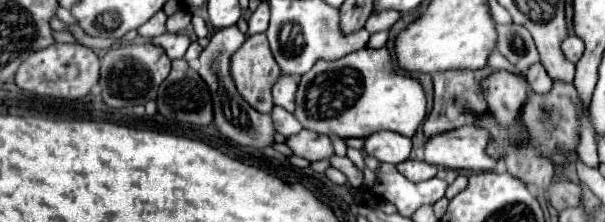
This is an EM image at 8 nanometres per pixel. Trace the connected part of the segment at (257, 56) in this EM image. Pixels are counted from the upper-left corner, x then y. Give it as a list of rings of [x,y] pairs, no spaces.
[[[257,33],[257,35],[249,35],[245,39],[245,43],[233,53],[231,57],[231,77],[233,83],[239,91],[239,95],[259,113],[271,113],[273,109],[273,97],[271,97],[271,89],[277,83],[277,79],[281,77],[281,69],[277,67],[273,55],[269,53],[269,43],[265,33]]]

